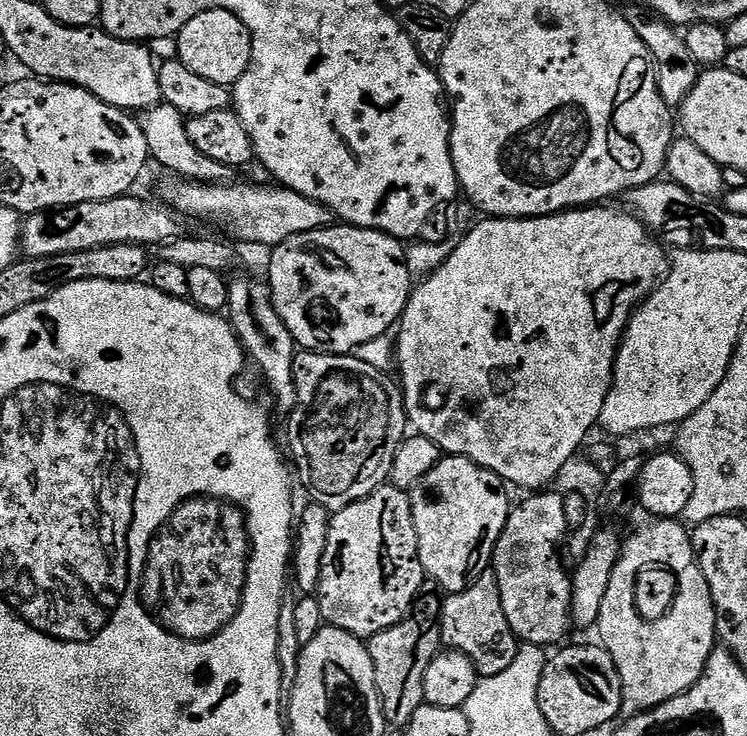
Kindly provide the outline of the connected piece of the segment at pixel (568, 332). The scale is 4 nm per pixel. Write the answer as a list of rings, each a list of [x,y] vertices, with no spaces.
[[[585,206],[558,212],[554,216],[535,218],[481,219],[481,224],[468,237],[464,236],[459,241],[453,253],[445,258],[444,264],[413,287],[395,333],[395,367],[398,370],[400,368],[398,384],[404,397],[404,413],[408,415],[408,423],[415,435],[425,436],[434,442],[440,447],[441,453],[464,456],[480,468],[498,474],[505,485],[517,484],[520,488],[532,488],[528,490],[540,490],[551,485],[563,464],[585,447],[589,439],[587,436],[600,423],[602,406],[612,385],[616,352],[620,349],[620,340],[624,337],[628,322],[637,307],[657,287],[666,268],[665,249],[644,224],[623,210],[615,212],[608,207],[612,206]]]

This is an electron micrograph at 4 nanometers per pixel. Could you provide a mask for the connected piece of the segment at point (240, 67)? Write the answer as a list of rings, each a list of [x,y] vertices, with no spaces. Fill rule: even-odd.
[[[206,8],[202,14],[190,18],[178,33],[179,60],[194,74],[210,82],[235,86],[246,74],[252,57],[252,35],[233,12],[224,8]]]

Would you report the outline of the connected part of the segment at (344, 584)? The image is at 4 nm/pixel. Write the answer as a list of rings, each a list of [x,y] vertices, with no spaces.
[[[391,486],[379,488],[377,492],[346,506],[329,519],[326,554],[322,554],[322,574],[318,589],[320,618],[325,625],[346,630],[351,636],[377,636],[408,615],[418,599],[416,591],[425,580],[426,573],[420,565],[418,534],[414,530],[412,502],[405,489]]]

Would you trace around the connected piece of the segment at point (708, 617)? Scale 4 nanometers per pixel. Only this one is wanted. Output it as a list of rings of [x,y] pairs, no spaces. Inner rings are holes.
[[[656,520],[649,528],[636,532],[623,541],[616,569],[610,574],[610,584],[606,586],[606,598],[602,598],[600,607],[599,643],[614,658],[614,666],[618,670],[618,678],[622,682],[622,712],[625,717],[643,716],[653,708],[677,700],[679,696],[689,692],[704,673],[710,654],[718,646],[716,635],[716,611],[710,594],[710,586],[702,574],[700,565],[696,563],[696,551],[692,549],[692,537],[689,529],[676,520]],[[644,569],[668,569],[676,576],[679,592],[672,608],[664,617],[648,623],[641,618],[636,608],[635,588],[637,573]]]

